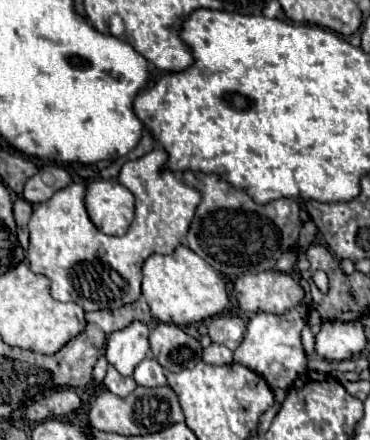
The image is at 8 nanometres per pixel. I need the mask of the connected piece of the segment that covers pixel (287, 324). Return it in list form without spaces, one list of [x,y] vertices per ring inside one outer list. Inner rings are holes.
[[[304,304],[294,306],[288,314],[254,314],[248,320],[244,340],[234,350],[234,362],[260,374],[272,388],[290,388],[292,382],[306,372],[306,356],[300,342],[300,332],[308,322],[308,308]]]

